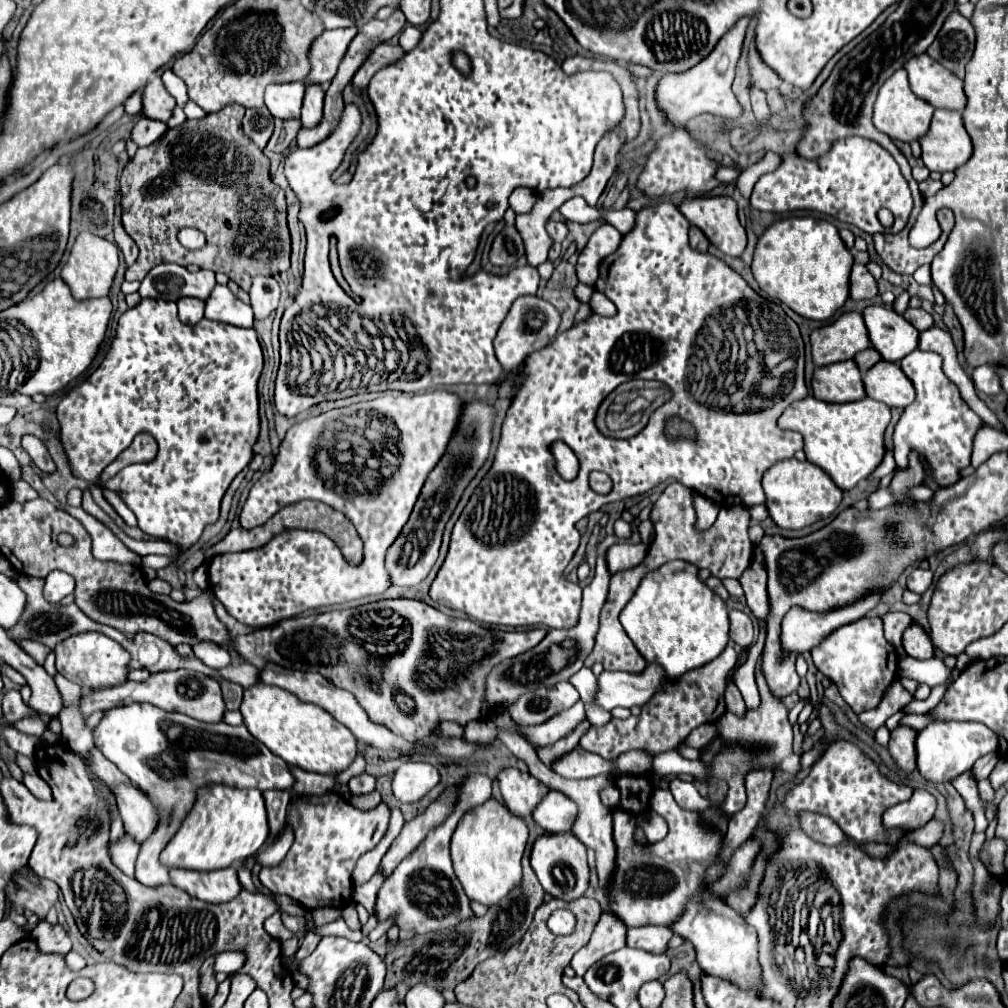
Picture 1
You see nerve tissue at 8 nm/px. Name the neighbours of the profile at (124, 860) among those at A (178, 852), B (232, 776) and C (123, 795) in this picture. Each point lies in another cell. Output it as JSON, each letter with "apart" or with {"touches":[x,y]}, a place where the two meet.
{"A":"apart","B":{"touches":[136,861]},"C":{"touches":[132,839]}}

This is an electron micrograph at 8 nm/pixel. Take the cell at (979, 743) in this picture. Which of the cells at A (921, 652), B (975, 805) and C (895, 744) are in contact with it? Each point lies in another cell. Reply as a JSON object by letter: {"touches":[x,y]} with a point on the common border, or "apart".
{"A":"apart","B":{"touches":[961,773]},"C":{"touches":[915,750]}}

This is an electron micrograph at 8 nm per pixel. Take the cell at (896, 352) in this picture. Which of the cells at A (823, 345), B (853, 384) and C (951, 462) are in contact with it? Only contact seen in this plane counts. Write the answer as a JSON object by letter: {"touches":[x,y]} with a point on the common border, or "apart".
{"A":{"touches":[866,329]},"B":"apart","C":{"touches":[907,354]}}

